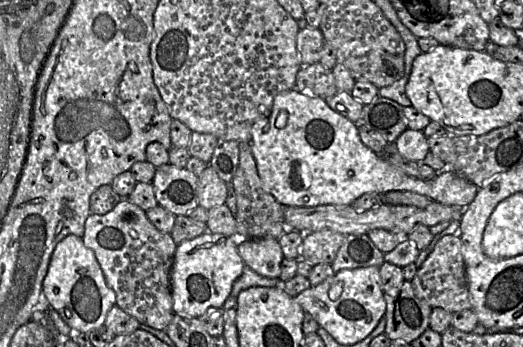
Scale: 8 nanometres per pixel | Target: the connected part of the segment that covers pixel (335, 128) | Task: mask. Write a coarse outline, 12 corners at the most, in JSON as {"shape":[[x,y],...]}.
{"shape":[[279,93],[251,129],[285,206],[412,191],[467,207],[454,170],[423,180],[369,149],[324,98]]}

